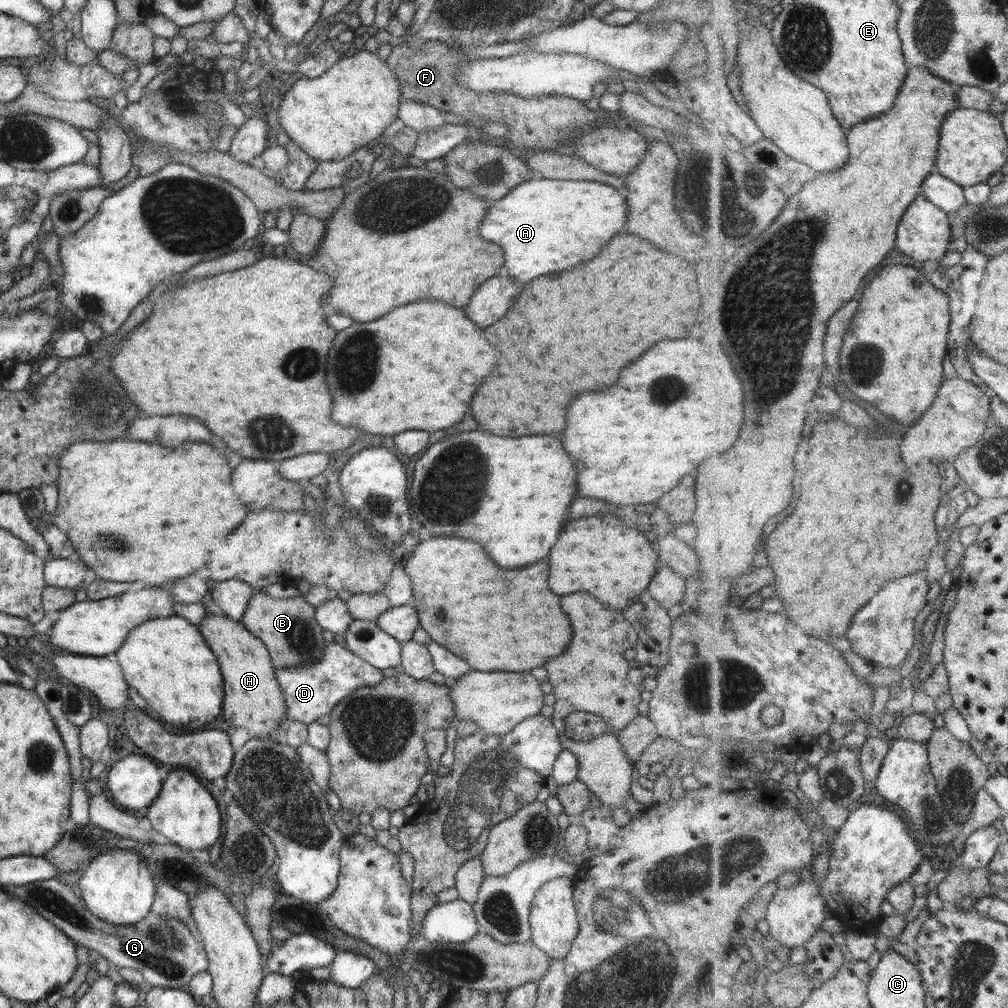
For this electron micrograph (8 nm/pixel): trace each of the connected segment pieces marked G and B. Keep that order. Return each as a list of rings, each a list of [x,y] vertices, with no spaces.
[[[53,877],[15,887],[3,887],[5,892],[26,903],[45,920],[54,924],[73,944],[95,950],[102,958],[121,968],[132,968],[141,973],[151,987],[184,990],[190,978],[207,970],[208,960],[204,948],[191,934],[187,925],[174,918],[163,918],[149,911],[135,924],[109,924],[93,916],[85,903]]]
[[[261,590],[253,591],[239,622],[265,645],[273,668],[312,663],[322,655],[322,628],[314,620],[314,607],[301,594],[273,598]]]

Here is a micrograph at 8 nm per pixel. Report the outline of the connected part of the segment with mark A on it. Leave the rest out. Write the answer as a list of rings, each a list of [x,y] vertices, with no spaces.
[[[533,177],[513,185],[486,210],[479,223],[479,237],[500,246],[507,276],[521,282],[589,260],[626,221],[625,191],[590,180]]]

